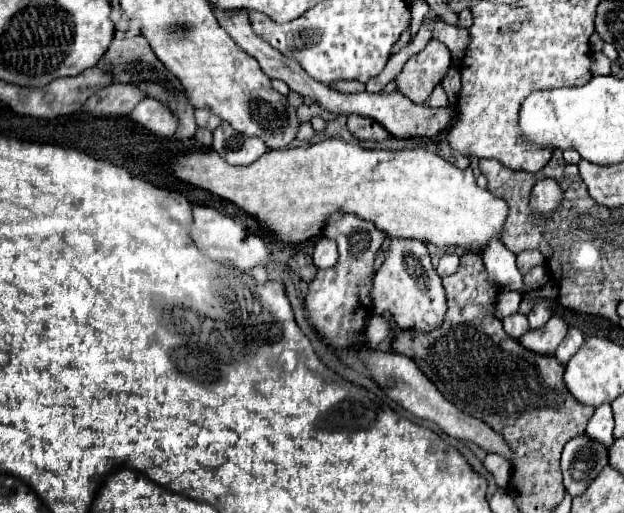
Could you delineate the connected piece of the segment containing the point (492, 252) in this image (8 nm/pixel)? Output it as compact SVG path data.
M492 240L484 252L482 260L488 272L490 284L502 288L502 290L518 290L522 292L524 286L524 276L516 268L516 256L510 252L500 240Z

